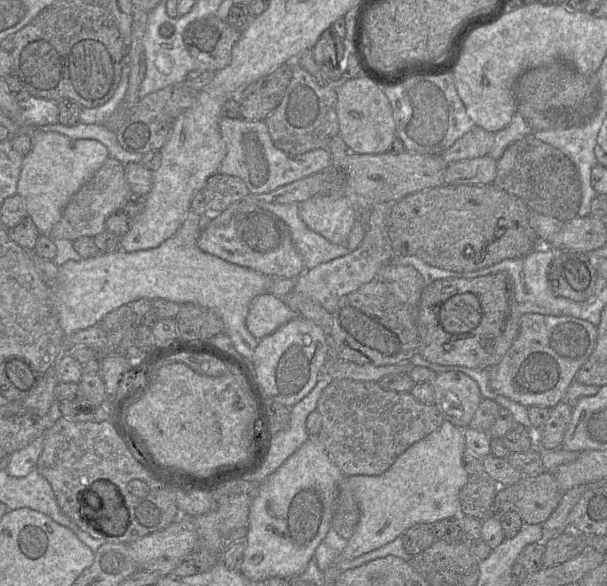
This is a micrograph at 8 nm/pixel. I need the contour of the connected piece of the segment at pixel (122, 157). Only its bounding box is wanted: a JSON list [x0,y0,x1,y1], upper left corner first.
[36,122,143,164]

